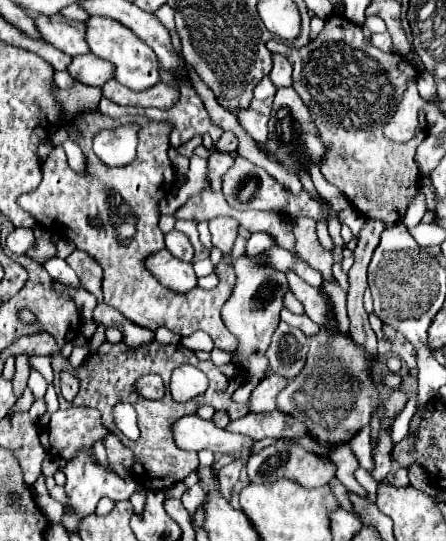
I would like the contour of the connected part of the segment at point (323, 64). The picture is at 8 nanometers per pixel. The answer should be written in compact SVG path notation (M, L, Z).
M329 16L325 20L325 28L317 38L313 38L303 48L293 48L283 42L269 40L267 48L275 54L283 54L293 64L293 88L301 96L301 100L311 110L315 126L323 136L323 144L327 146L327 158L321 164L321 172L337 186L343 194L347 194L349 202L359 208L363 214L371 214L371 218L379 218L383 222L401 222L405 218L405 210L419 194L419 168L415 162L415 150L427 136L425 112L419 112L419 128L413 140L397 144L383 136L383 126L395 114L397 104L403 100L403 92L407 90L407 80L417 78L417 70L399 54L383 52L365 40L361 26L355 26L343 16Z

